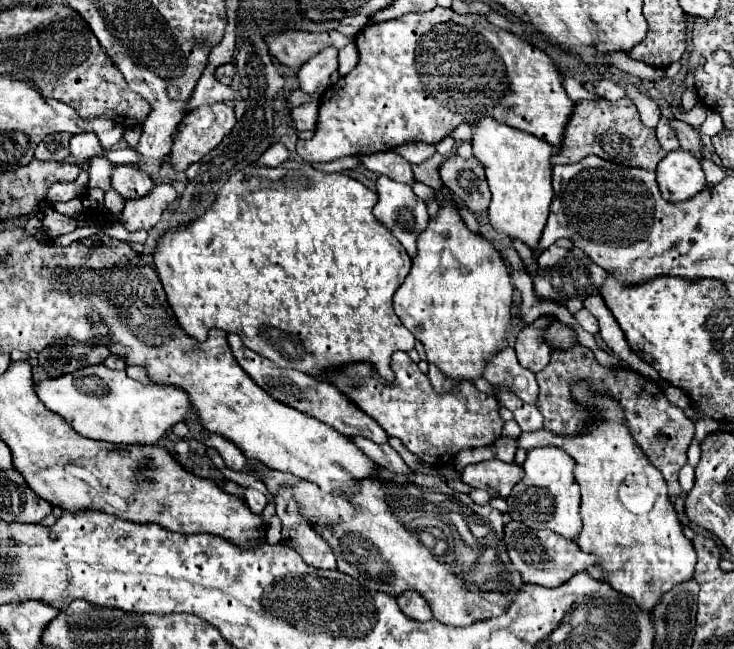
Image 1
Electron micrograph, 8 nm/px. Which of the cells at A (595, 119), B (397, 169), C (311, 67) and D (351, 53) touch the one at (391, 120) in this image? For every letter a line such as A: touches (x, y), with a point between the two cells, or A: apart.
A: touches (564, 127)
B: touches (375, 152)
C: touches (324, 91)
D: touches (358, 59)

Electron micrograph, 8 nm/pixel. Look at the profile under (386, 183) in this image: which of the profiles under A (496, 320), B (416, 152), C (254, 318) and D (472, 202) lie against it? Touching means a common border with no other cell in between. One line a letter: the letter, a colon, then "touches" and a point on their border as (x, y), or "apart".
A: touches (417, 237)
B: apart
C: touches (388, 227)
D: apart

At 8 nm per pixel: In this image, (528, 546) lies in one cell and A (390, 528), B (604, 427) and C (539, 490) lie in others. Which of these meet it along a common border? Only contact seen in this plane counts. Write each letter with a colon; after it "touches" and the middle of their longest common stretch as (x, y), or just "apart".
A: touches (508, 554)
B: touches (587, 552)
C: touches (542, 528)

